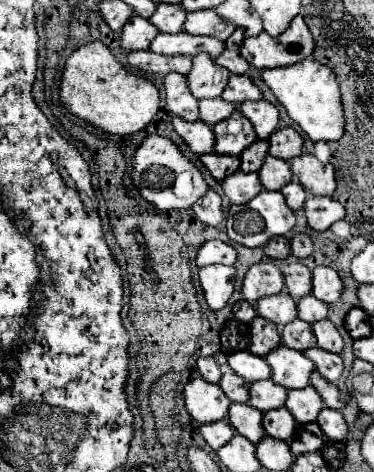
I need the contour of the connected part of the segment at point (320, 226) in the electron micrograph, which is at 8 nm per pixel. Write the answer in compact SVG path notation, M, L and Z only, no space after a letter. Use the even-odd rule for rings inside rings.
M311 196L303 208L309 226L315 230L327 230L333 222L345 218L345 206L335 198Z

